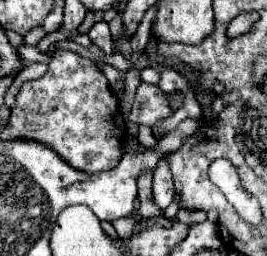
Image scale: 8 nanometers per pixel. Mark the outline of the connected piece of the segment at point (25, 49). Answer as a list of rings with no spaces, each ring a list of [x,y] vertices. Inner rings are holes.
[[[19,45],[17,47],[17,53],[19,53],[23,65],[31,65],[31,63],[37,63],[37,61],[43,61],[45,63],[49,59],[47,53],[39,53],[37,47],[31,47],[31,45]]]

